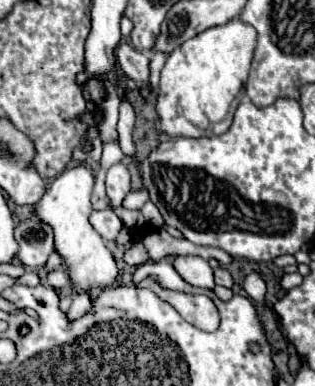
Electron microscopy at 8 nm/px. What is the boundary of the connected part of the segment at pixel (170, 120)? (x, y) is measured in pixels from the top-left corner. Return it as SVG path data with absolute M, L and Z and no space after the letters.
M239 18L227 24L207 28L199 36L185 40L175 48L161 70L161 86L157 98L157 112L161 118L161 132L169 136L215 136L227 132L233 120L237 96L249 74L257 32L251 24Z

